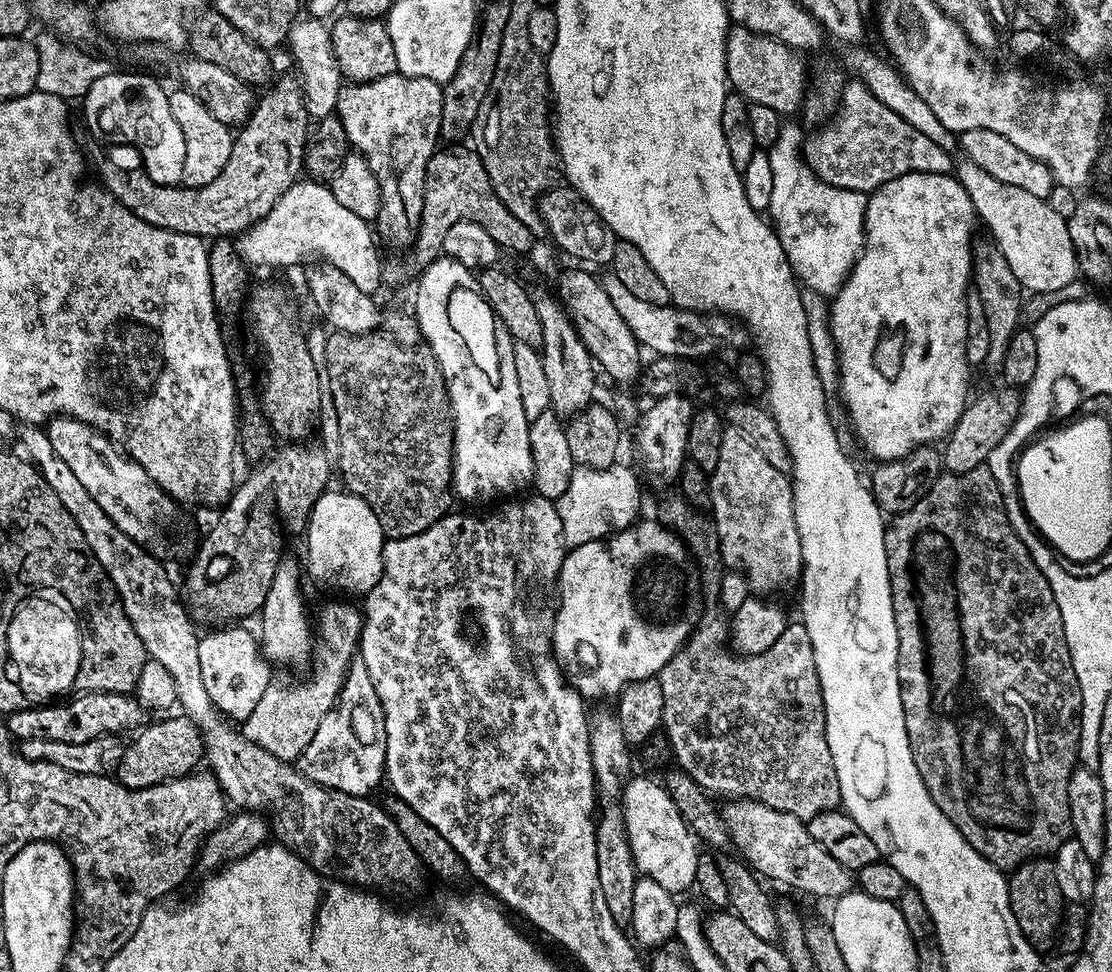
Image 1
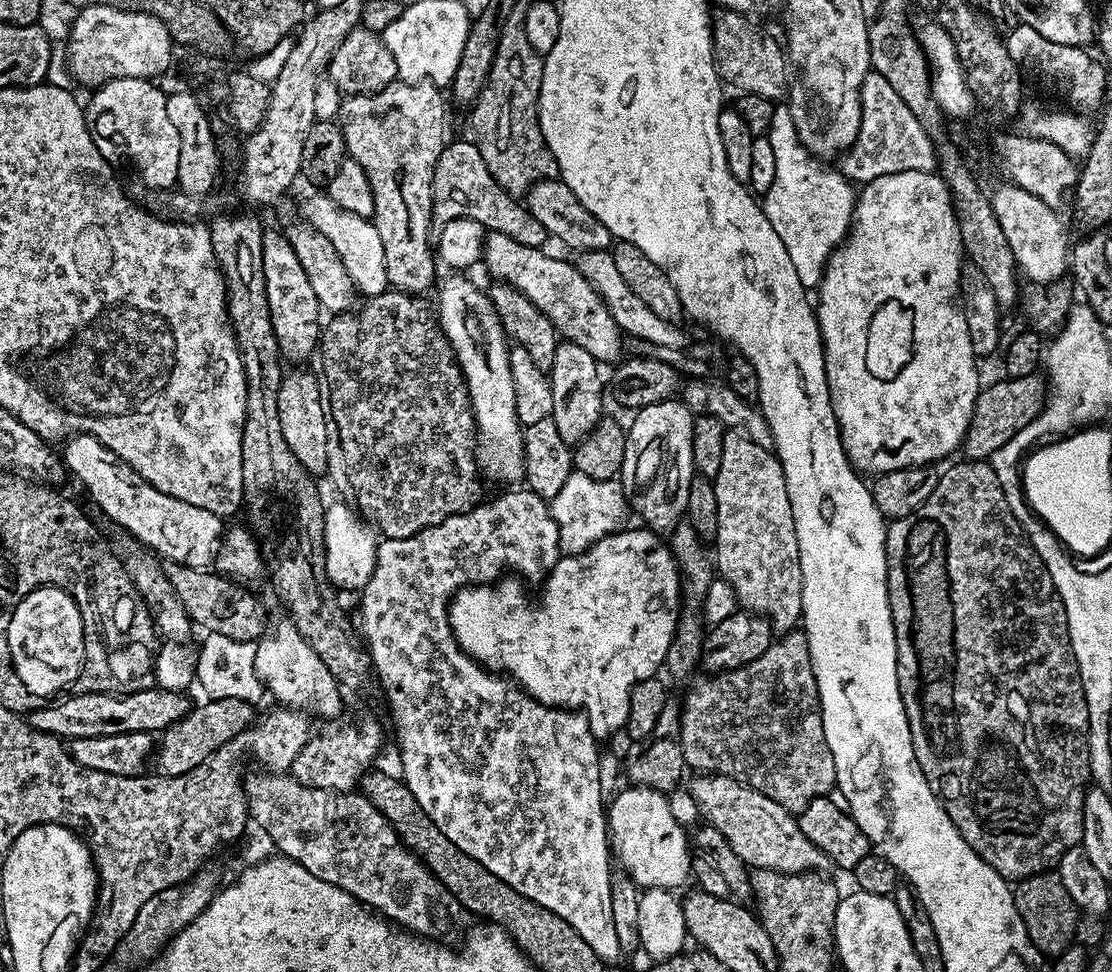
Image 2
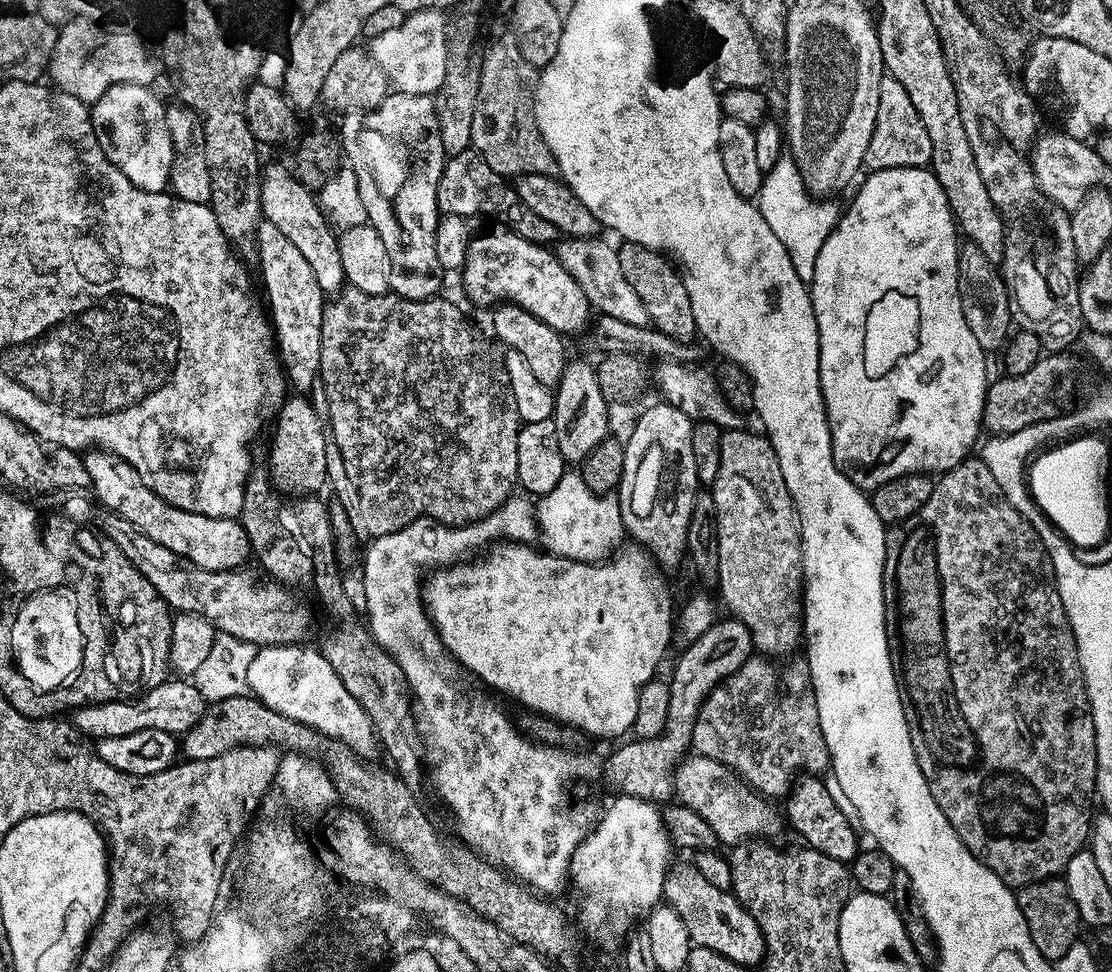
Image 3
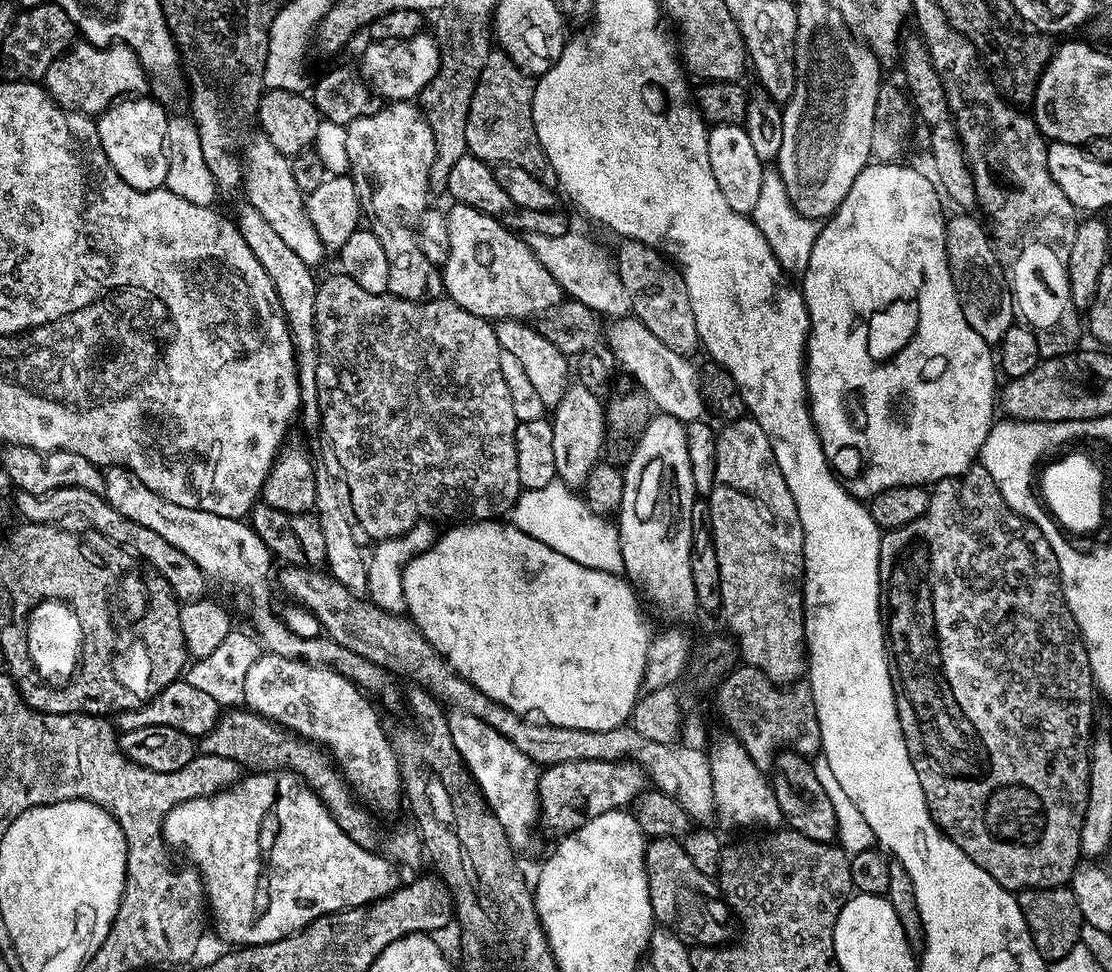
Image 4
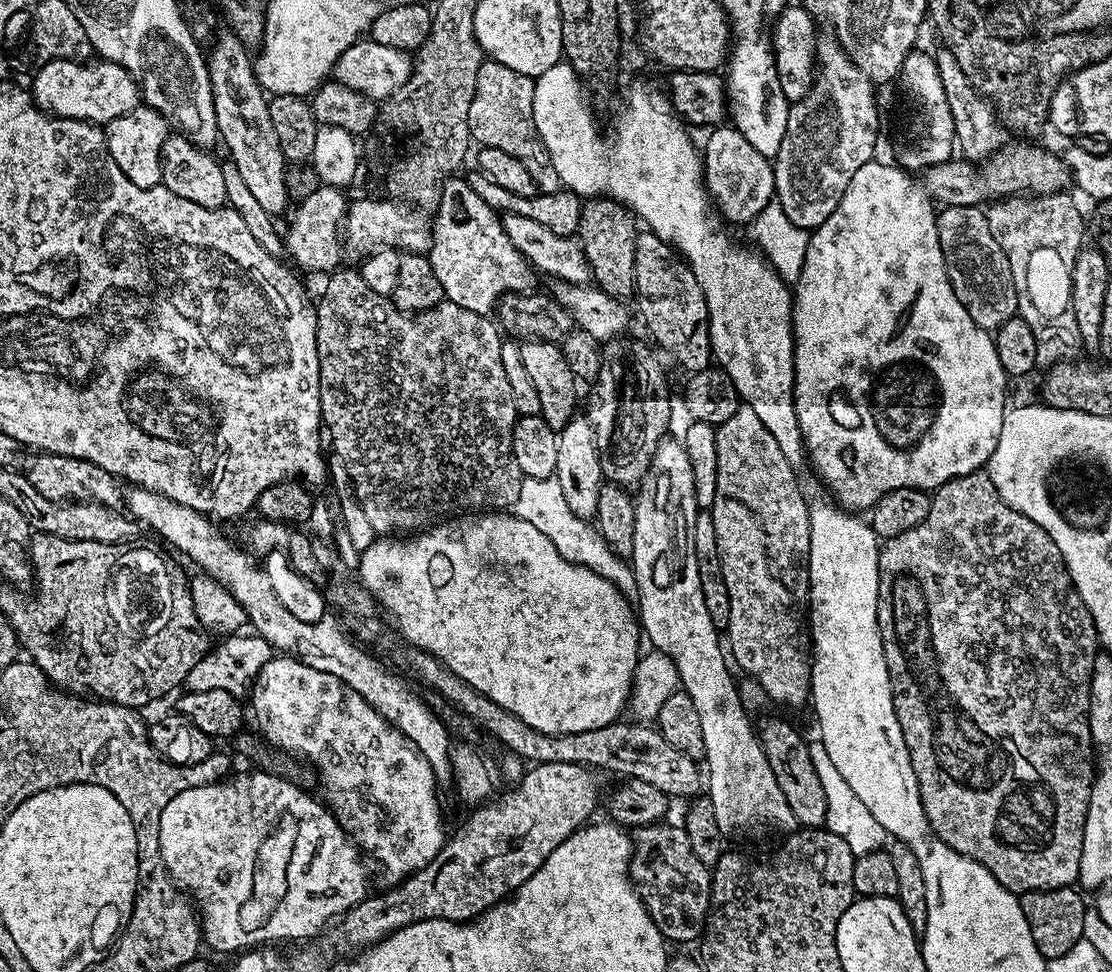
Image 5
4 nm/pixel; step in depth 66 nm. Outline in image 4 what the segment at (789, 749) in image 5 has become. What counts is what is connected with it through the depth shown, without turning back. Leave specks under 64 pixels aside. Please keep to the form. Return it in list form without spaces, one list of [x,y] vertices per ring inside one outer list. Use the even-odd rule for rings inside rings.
[[[784,750],[774,761],[775,772],[774,787],[778,806],[784,815],[784,824],[793,832],[802,834],[806,838],[814,838],[814,842],[833,843],[838,836],[834,802],[830,802],[830,794],[826,794],[826,790],[822,790],[822,782],[818,782],[815,763],[809,757]]]

